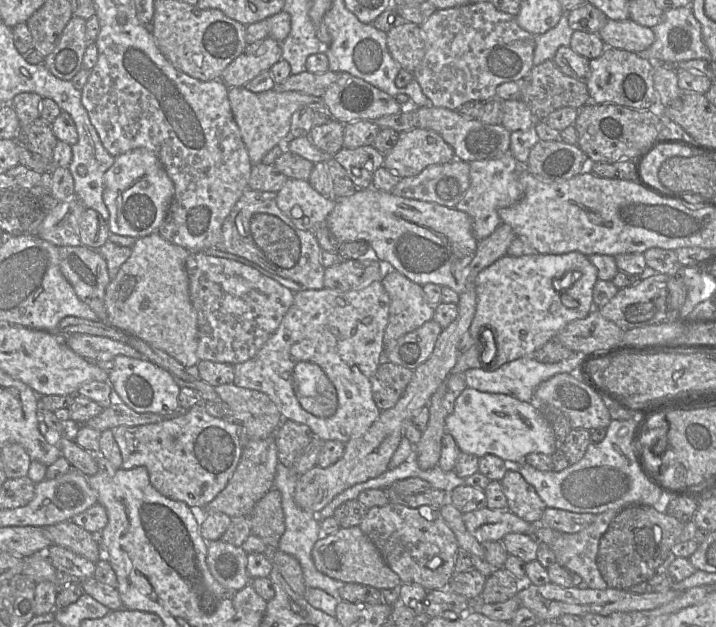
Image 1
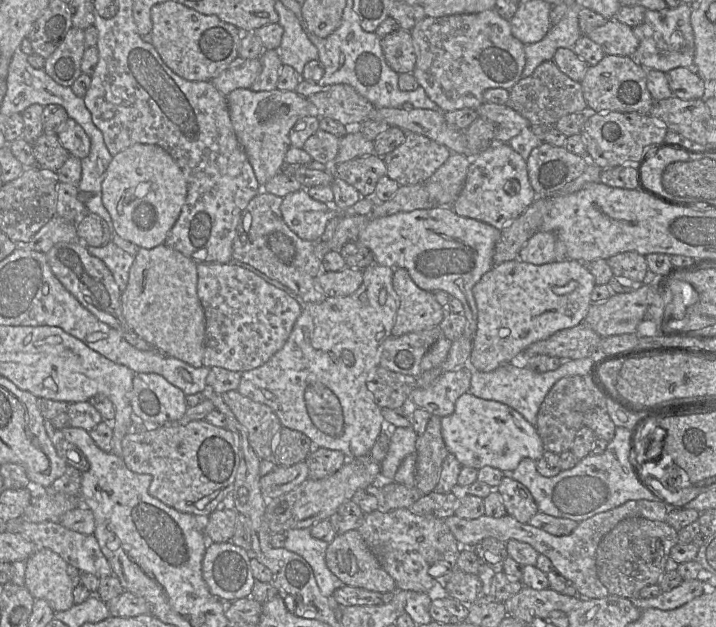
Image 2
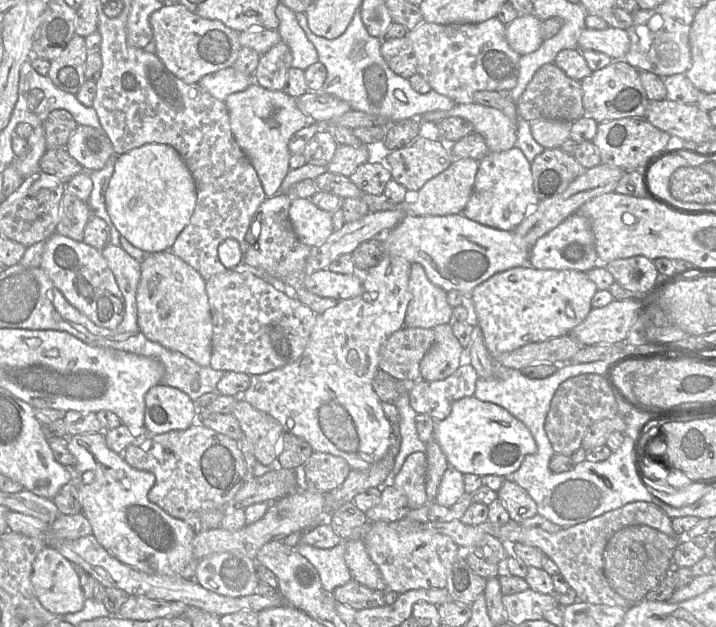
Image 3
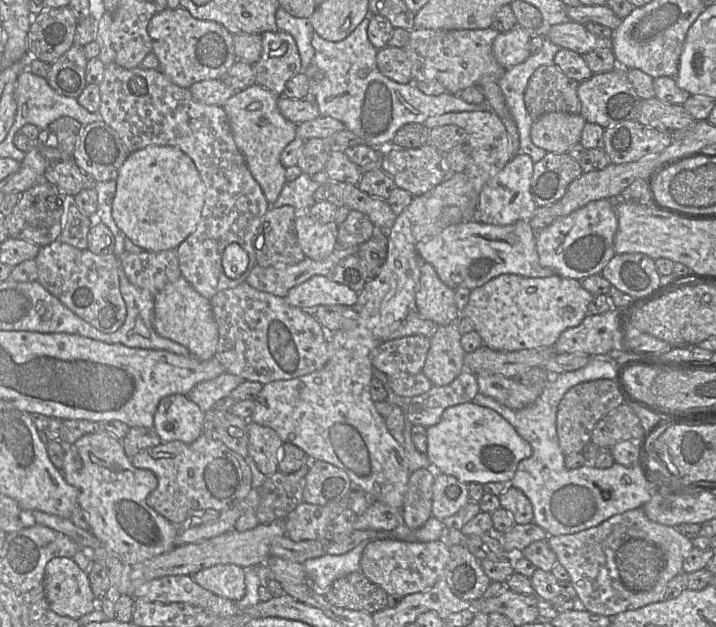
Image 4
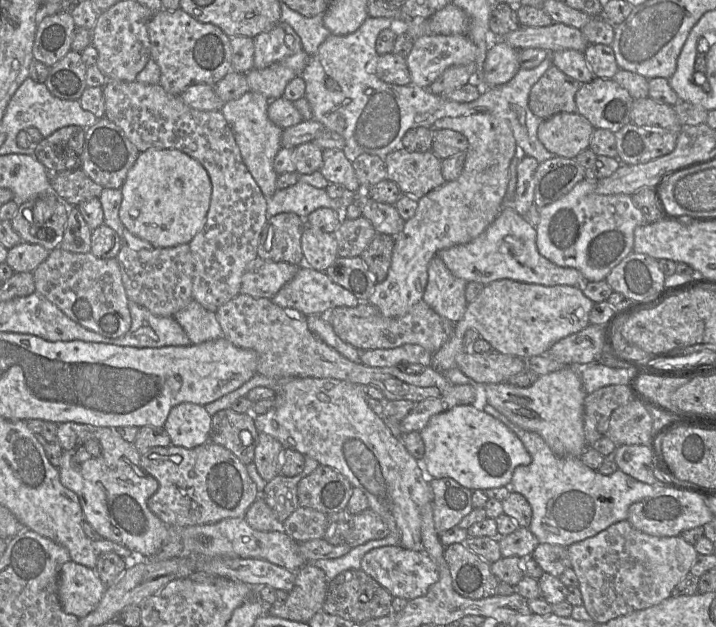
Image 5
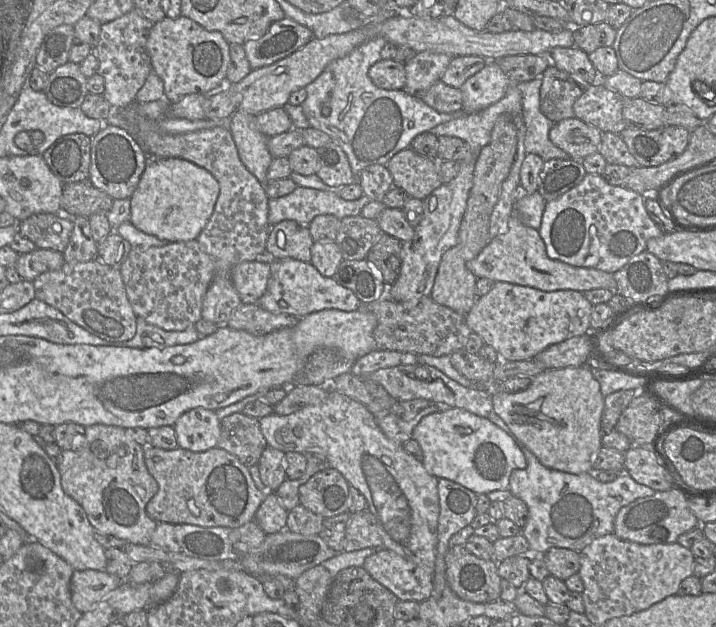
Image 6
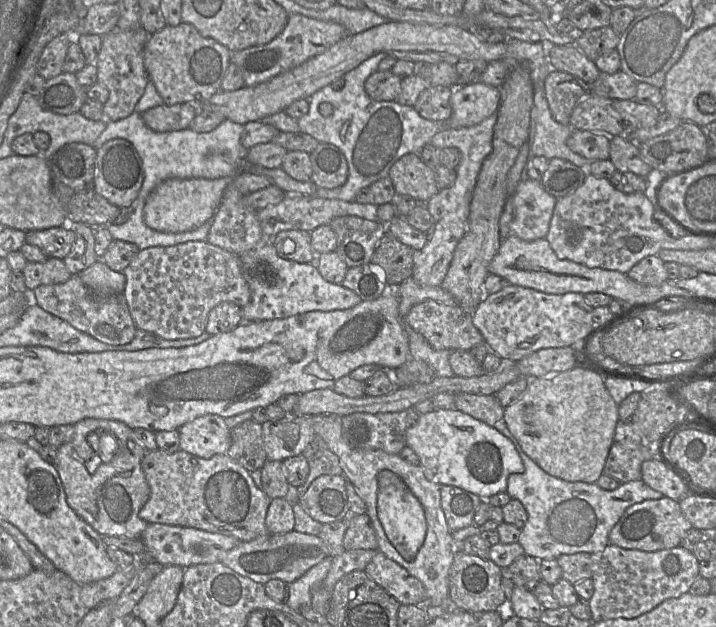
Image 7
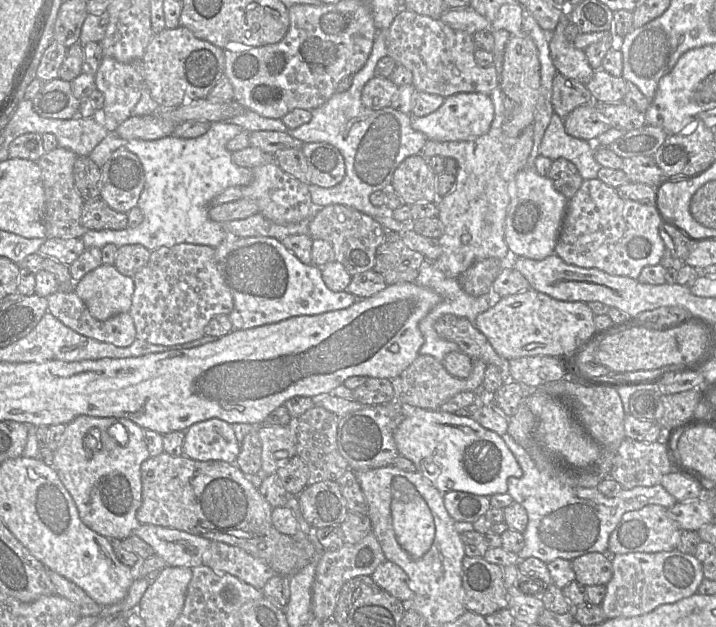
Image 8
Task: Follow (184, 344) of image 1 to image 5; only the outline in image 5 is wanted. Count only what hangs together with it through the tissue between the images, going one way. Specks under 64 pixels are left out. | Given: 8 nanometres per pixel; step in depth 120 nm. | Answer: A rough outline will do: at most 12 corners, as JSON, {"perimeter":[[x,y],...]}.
{"perimeter":[[196,300],[174,315],[191,344],[222,337],[216,313]]}

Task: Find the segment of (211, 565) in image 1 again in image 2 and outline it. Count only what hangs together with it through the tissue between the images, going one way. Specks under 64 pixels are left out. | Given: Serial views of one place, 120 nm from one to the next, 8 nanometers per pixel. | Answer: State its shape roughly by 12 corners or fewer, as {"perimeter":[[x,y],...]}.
{"perimeter":[[209,542],[202,576],[223,602],[251,597],[245,549]]}

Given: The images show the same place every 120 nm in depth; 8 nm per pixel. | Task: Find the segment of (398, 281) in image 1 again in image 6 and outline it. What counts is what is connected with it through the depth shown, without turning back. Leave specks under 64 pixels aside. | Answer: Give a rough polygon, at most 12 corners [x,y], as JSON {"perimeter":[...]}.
{"perimeter":[[493,126],[477,158],[457,243],[430,297],[466,315],[478,298],[466,263],[490,242],[490,216],[510,173],[517,129]]}

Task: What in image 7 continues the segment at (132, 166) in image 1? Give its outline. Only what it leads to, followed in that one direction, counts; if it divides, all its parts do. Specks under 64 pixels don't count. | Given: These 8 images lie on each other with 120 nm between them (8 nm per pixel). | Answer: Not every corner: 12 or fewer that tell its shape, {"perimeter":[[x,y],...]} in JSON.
{"perimeter":[[172,178],[146,200],[145,224],[180,233],[214,216],[232,179]]}

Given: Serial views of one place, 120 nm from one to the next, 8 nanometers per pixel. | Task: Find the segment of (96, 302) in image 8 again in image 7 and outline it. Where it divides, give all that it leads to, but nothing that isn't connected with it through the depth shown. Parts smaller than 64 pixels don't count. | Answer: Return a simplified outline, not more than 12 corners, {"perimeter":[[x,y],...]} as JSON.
{"perimeter":[[100,259],[79,275],[97,297],[123,293],[126,277]]}

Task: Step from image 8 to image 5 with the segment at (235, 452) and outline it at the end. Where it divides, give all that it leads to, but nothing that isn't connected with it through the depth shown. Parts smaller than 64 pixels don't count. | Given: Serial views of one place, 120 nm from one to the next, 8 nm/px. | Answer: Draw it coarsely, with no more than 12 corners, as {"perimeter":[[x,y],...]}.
{"perimeter":[[203,405],[171,409],[163,428],[171,445],[209,441],[212,416]]}

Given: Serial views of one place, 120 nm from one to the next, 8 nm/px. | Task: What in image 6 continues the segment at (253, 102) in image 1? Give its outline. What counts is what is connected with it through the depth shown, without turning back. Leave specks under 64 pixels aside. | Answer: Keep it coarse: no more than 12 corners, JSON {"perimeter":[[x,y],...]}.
{"perimeter":[[236,110],[230,133],[238,156],[261,184],[273,161],[256,116]]}

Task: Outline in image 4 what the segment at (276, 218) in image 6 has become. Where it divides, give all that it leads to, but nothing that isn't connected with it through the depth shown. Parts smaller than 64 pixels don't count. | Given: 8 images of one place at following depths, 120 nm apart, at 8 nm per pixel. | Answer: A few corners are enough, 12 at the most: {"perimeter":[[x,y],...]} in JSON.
{"perimeter":[[301,173],[284,184],[270,207],[293,206],[308,212],[320,186]]}

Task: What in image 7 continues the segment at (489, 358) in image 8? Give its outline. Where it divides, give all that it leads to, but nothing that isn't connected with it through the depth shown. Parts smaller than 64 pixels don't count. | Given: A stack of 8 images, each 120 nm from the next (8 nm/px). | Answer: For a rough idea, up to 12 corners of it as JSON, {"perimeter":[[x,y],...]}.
{"perimeter":[[434,300],[404,320],[435,350],[484,342],[471,312]]}

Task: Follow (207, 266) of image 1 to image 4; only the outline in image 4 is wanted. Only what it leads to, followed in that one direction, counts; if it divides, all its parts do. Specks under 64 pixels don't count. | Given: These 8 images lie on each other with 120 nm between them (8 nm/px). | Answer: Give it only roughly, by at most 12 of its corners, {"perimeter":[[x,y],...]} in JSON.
{"perimeter":[[247,282],[211,307],[215,358],[266,384],[322,369],[310,310]]}

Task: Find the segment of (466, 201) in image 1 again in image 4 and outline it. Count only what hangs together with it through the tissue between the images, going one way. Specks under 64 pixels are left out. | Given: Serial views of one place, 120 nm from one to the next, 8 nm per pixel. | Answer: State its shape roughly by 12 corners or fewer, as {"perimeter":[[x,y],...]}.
{"perimeter":[[514,155],[478,196],[475,221],[529,221],[534,162]]}

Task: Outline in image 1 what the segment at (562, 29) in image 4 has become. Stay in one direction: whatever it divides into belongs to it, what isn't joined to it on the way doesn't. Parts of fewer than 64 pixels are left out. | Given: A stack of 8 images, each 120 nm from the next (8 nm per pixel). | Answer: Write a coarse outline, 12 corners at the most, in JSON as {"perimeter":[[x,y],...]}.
{"perimeter":[[631,19],[607,20],[598,35],[607,48],[645,51],[651,28]]}

